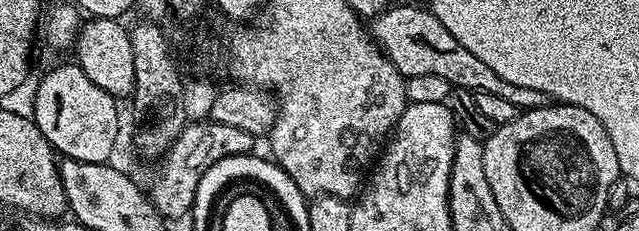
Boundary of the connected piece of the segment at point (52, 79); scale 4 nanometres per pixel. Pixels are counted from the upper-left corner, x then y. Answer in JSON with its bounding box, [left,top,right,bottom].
[31,61,121,163]

